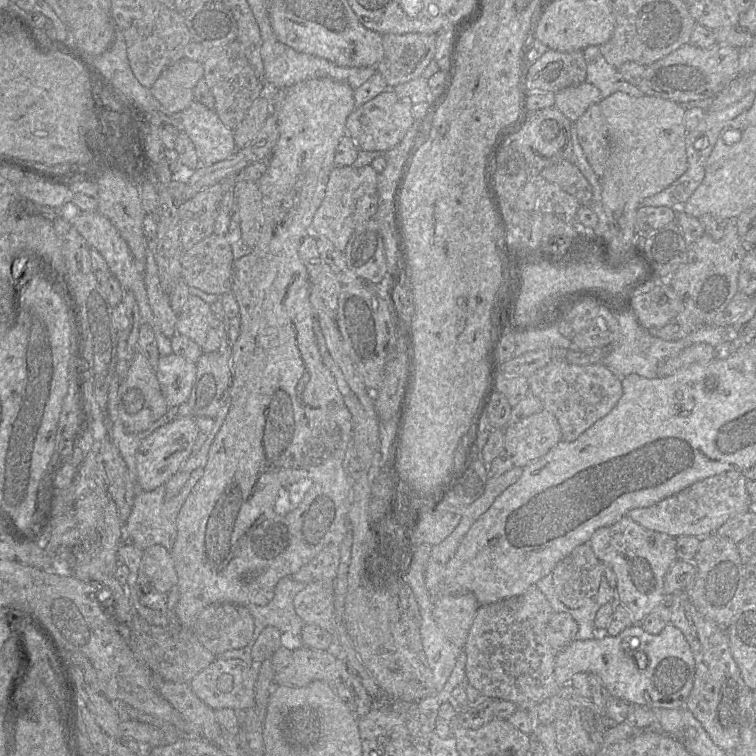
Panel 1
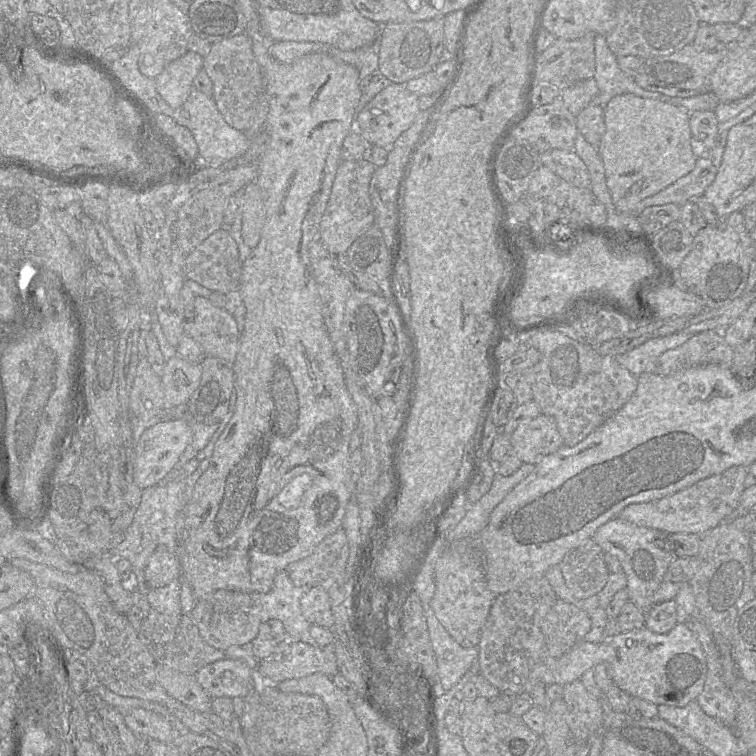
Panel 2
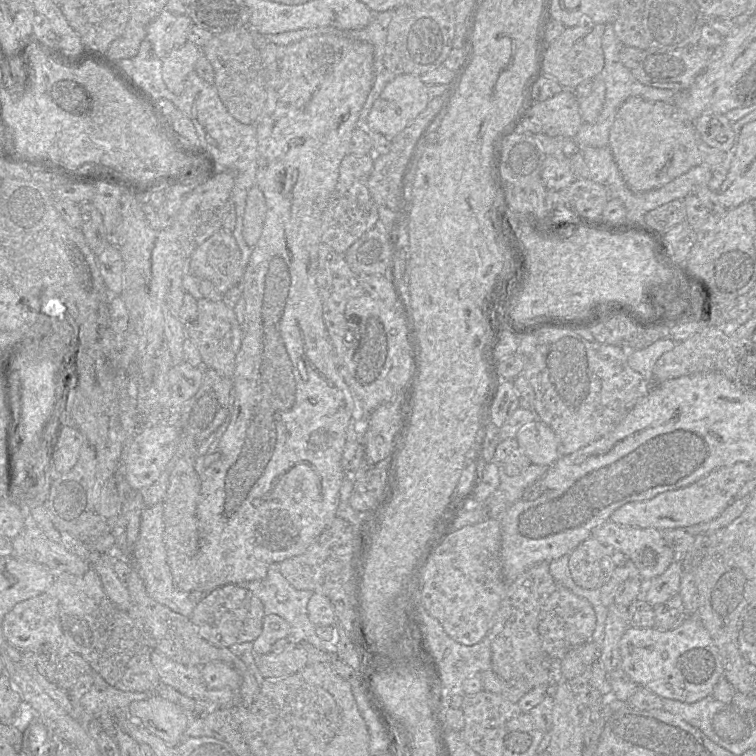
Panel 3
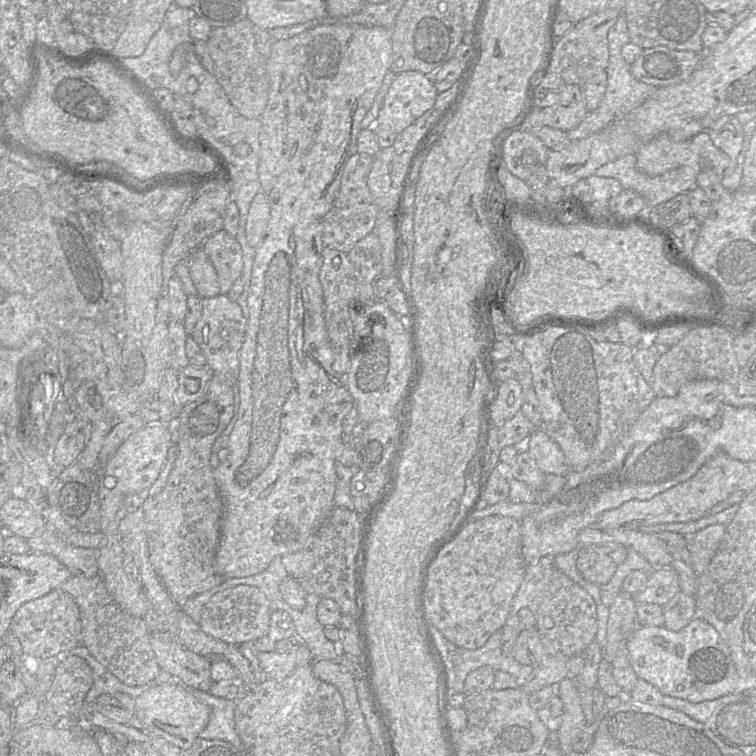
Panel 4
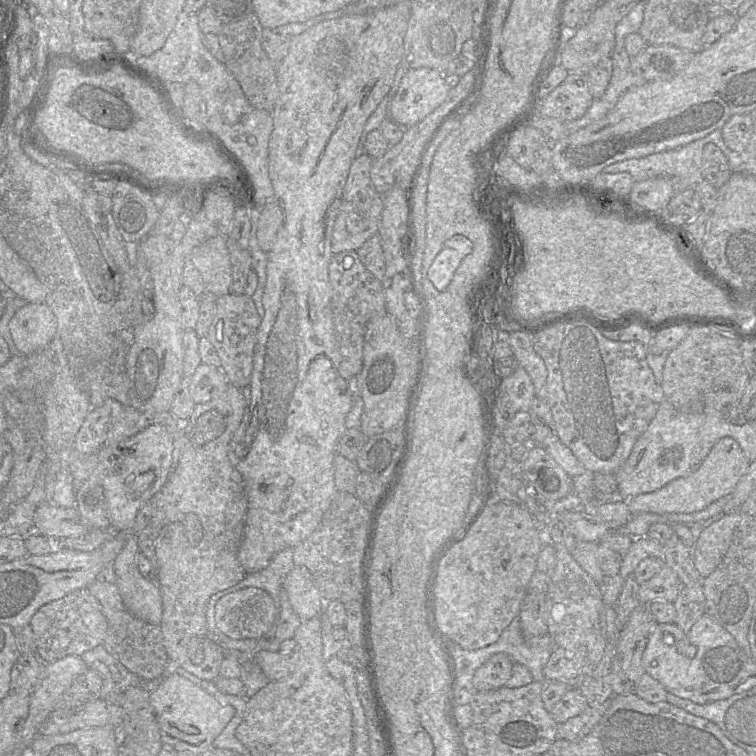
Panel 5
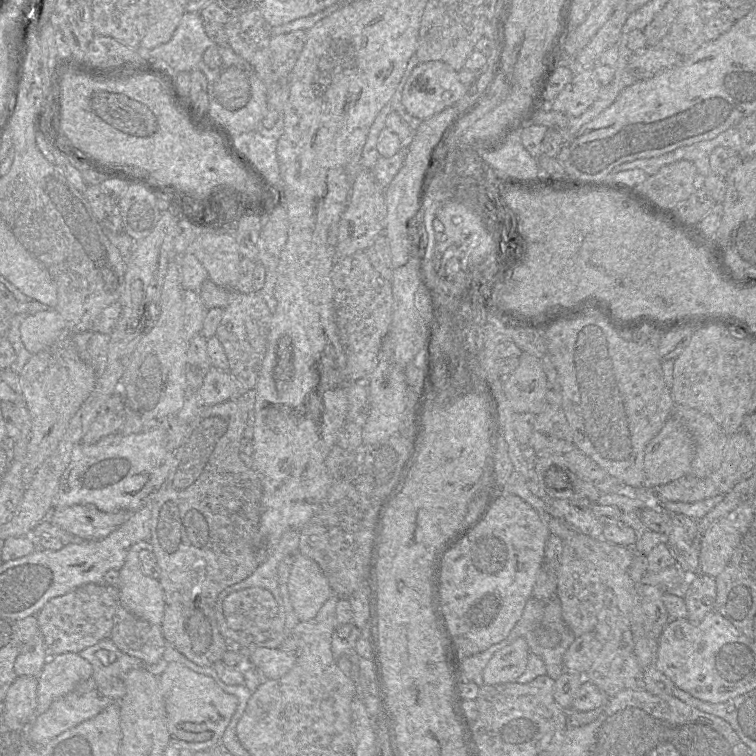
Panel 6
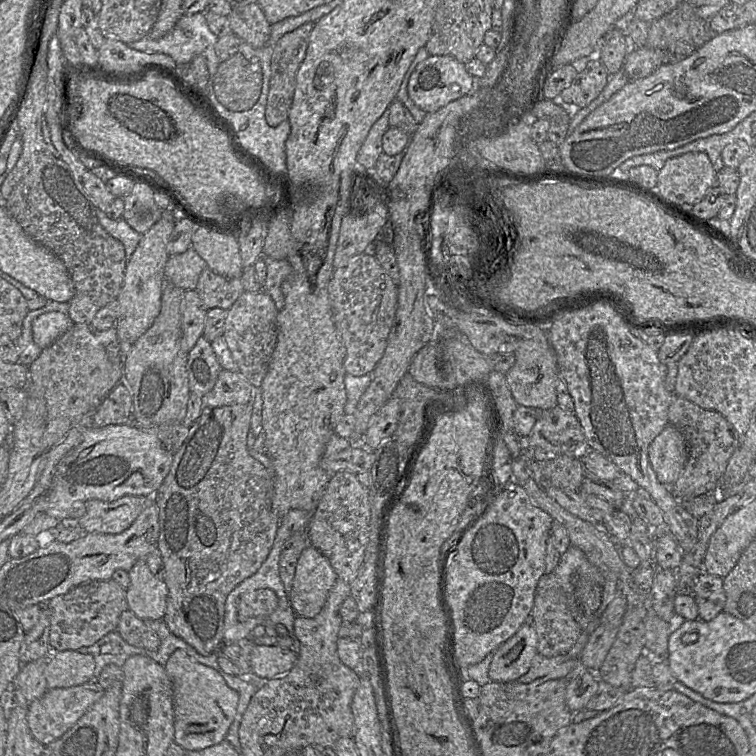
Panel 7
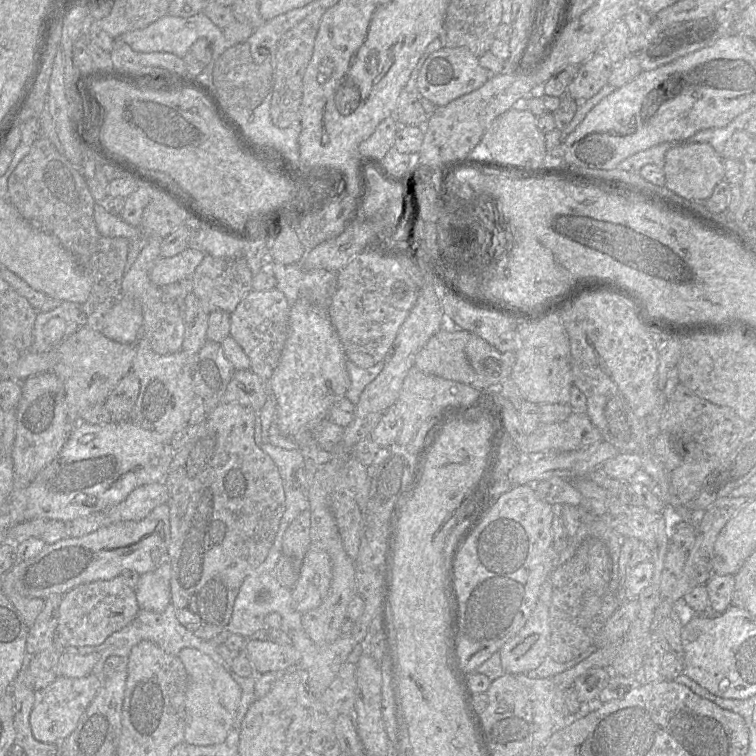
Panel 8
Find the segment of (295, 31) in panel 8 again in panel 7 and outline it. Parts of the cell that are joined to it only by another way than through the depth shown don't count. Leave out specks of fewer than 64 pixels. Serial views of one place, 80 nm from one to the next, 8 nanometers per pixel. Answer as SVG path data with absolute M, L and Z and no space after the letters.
M313 22L306 23L294 31L285 34L274 46L271 60L270 88L265 111L265 119L270 127L277 127L288 119L296 87L296 75L305 58L314 24Z

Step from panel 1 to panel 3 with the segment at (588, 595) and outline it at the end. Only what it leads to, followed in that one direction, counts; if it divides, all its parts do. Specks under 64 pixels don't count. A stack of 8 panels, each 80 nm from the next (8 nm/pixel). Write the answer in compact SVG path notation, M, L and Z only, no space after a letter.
M588 538L570 552L569 572L574 583L583 589L601 589L616 568L611 549L594 538Z

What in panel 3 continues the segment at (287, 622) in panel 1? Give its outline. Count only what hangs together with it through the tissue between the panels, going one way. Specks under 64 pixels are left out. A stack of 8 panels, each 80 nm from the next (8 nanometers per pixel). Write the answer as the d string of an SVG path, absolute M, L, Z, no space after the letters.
M273 563L268 569L267 576L262 580L243 582L236 584L240 587L249 589L260 599L264 606L265 616L276 614L284 618L290 625L290 641L305 641L314 647L327 651L325 641L321 640L316 634L316 626L310 621L307 611L307 604L314 592L309 590L296 589L284 577L281 572L280 563Z

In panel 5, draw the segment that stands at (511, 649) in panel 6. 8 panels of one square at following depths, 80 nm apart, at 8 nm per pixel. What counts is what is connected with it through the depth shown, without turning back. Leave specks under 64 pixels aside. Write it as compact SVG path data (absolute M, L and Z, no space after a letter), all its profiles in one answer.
M497 653L479 667L473 675L475 692L496 690L505 686L513 672L514 662L506 653Z

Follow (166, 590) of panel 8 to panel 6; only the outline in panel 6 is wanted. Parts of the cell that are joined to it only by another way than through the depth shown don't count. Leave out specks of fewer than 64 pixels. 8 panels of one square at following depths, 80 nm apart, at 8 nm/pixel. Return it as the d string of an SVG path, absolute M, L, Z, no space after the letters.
M134 544L119 569L119 602L133 615L151 624L162 624L165 612L164 591L158 579L147 576L139 559L142 544Z

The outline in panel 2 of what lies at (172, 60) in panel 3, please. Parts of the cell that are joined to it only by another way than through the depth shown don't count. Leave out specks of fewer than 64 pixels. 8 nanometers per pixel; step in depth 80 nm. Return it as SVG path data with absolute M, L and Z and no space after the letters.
M187 51L156 76L156 90L170 107L177 108L185 103L195 77L203 69L203 58L195 52Z

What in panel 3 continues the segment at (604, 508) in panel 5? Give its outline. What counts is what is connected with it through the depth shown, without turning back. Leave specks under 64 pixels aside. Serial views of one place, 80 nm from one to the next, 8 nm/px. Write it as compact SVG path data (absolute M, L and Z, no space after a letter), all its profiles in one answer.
M739 462L721 467L703 479L686 487L661 493L648 501L630 502L617 509L609 521L625 527L639 529L684 529L709 522L720 516L735 500L737 493L747 482L748 463Z

